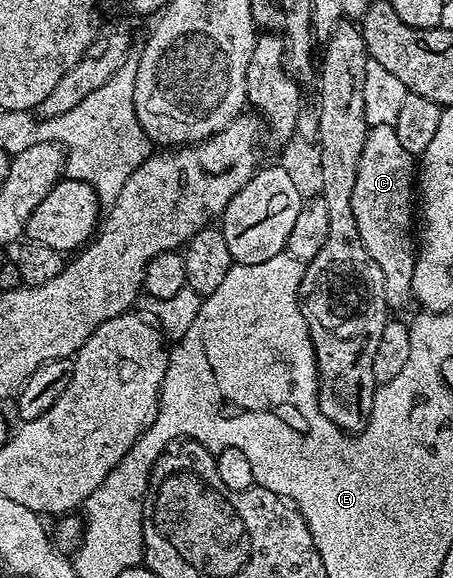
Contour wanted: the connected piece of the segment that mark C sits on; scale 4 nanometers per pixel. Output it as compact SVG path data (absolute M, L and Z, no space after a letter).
M372 126L363 146L359 162L359 174L355 182L355 194L351 194L351 206L359 226L359 238L367 246L367 254L375 258L379 270L383 270L383 294L390 309L410 303L413 295L411 278L415 274L417 248L415 247L415 212L409 207L415 204L415 158L403 150L399 134L393 126Z

